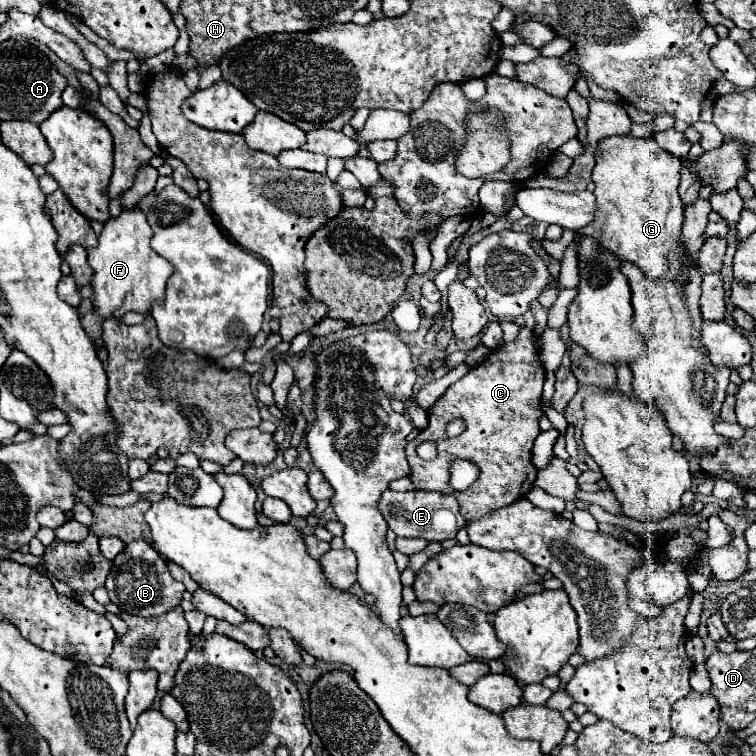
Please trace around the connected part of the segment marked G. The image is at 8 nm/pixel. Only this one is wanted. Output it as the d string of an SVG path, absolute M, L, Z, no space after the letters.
M614 135L600 141L602 155L596 159L592 181L596 183L594 195L598 203L598 215L590 227L584 227L578 235L590 235L602 243L608 251L614 251L622 261L634 263L644 269L652 279L660 279L668 273L668 253L680 245L684 207L678 197L680 183L680 159L666 155L660 147L654 147L654 139L634 139L628 135Z

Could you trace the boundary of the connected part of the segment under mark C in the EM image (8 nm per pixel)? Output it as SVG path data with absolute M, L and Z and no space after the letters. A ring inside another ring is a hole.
M520 327L516 341L492 349L490 355L474 365L466 377L450 385L442 399L438 399L428 411L428 427L406 445L406 457L410 463L408 477L412 479L414 489L452 493L448 485L448 465L454 457L462 457L476 461L480 469L480 477L466 491L456 493L460 515L466 521L522 499L532 489L538 473L532 465L532 443L540 433L538 417L542 417L540 399L546 381L544 375L546 371L540 359L538 337L532 329ZM454 417L464 417L468 427L458 437L446 437L444 427ZM428 439L438 447L438 455L432 461L424 461L416 455L416 445Z

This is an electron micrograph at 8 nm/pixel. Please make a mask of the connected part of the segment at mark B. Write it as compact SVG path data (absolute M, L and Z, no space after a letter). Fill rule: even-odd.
M142 539L126 543L124 551L116 555L106 579L106 589L110 601L116 603L122 611L142 617L154 617L170 611L172 607L180 605L182 593L186 591L186 587L170 575L168 563L150 547L150 543Z

